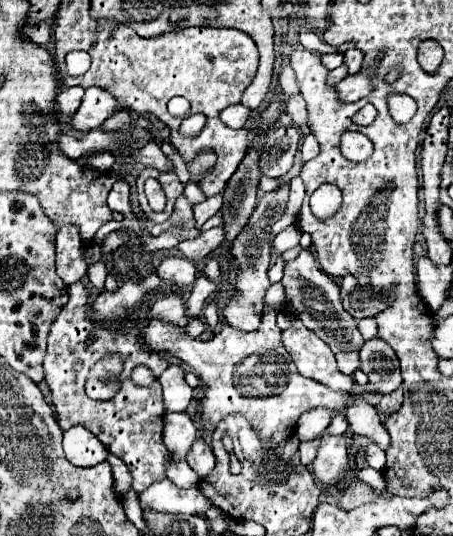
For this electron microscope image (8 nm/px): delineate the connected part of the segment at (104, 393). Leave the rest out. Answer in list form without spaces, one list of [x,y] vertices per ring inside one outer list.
[[[108,355],[102,357],[88,375],[88,391],[86,395],[94,401],[106,401],[112,399],[120,391],[120,373],[122,373],[122,357]]]

